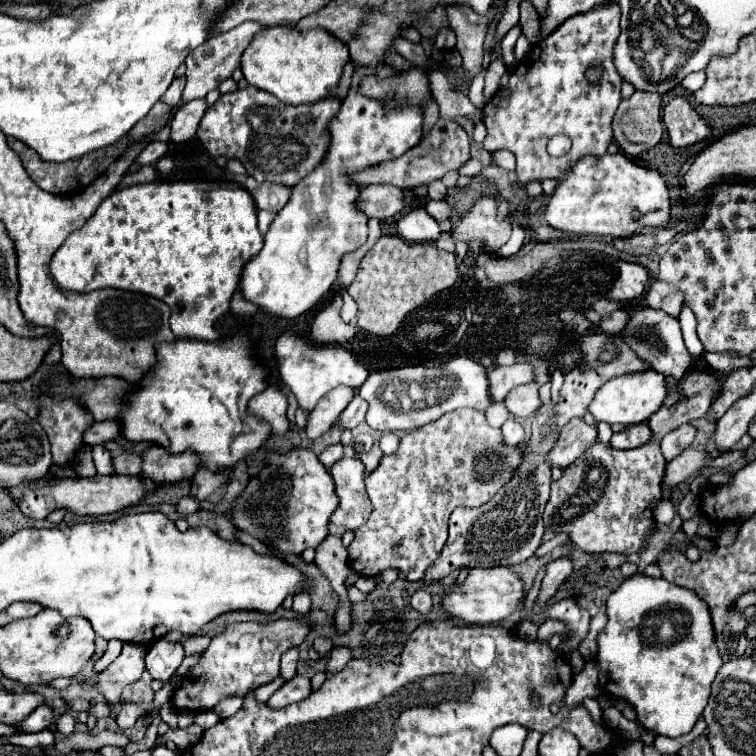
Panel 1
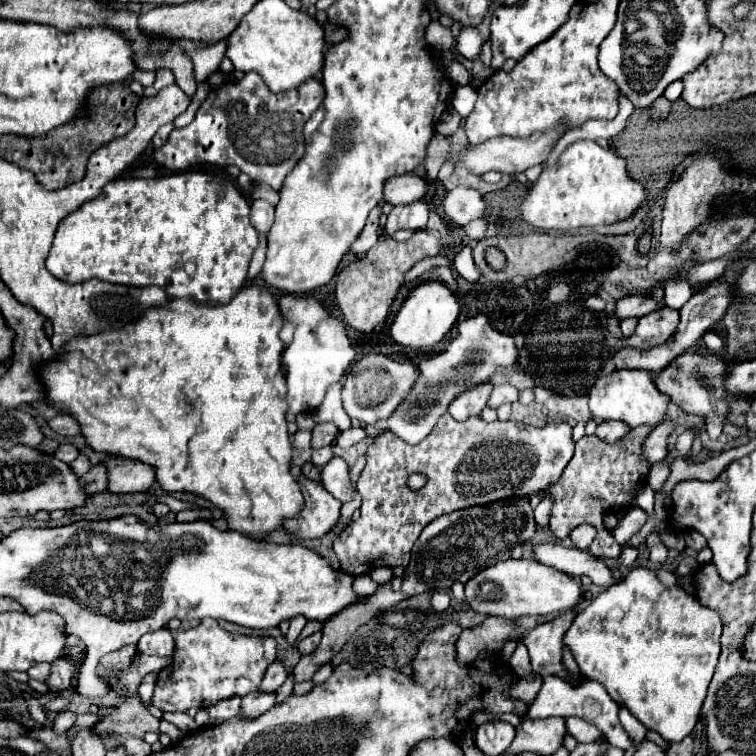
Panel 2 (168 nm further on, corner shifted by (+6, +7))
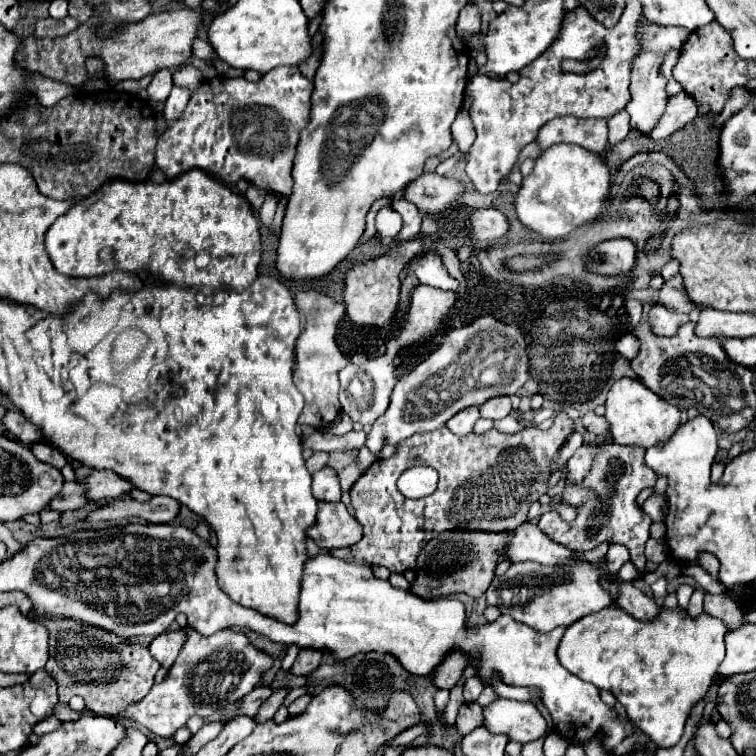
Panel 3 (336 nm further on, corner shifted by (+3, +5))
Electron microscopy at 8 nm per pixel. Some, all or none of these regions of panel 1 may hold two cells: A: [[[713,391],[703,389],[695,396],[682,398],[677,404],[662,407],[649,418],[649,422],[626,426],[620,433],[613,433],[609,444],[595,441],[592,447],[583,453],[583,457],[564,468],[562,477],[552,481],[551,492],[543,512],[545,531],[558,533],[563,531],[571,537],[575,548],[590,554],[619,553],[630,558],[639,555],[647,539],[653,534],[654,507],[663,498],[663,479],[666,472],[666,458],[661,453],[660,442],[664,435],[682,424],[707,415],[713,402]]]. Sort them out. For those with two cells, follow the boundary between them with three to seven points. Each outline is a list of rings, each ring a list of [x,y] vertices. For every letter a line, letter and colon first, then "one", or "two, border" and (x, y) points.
A: two, border (648, 423), (652, 437), (645, 444), (628, 449), (615, 448), (609, 444)

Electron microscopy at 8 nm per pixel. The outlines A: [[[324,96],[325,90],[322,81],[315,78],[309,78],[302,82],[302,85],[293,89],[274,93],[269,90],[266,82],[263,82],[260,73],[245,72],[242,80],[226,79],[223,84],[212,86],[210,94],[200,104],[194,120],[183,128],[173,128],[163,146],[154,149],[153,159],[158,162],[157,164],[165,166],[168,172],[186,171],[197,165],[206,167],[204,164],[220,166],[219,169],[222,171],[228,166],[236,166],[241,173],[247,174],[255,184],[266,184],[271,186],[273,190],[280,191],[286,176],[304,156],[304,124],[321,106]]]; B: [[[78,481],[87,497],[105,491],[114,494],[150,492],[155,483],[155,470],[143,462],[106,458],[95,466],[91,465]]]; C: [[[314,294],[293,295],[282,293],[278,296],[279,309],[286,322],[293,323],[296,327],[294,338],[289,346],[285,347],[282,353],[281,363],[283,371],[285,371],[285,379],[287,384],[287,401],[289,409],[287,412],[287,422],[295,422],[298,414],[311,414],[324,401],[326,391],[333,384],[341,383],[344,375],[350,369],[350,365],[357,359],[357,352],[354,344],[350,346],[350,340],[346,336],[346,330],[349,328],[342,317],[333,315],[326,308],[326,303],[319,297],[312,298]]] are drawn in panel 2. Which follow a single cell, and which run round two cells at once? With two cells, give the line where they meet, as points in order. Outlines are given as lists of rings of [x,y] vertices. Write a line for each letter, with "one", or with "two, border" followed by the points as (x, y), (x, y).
A: one
B: two, border (99, 463), (104, 466), (106, 471), (107, 490)
C: one

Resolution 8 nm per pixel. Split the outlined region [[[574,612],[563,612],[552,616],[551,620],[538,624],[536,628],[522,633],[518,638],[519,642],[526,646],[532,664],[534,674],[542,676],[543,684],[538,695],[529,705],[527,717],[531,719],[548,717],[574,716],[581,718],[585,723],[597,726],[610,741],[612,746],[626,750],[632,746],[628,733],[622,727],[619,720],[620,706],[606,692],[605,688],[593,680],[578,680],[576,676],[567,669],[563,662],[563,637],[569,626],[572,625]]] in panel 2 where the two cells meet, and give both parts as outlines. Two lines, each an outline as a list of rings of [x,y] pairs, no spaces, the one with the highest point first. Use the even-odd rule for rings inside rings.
[[[563,612],[536,628],[522,633],[519,642],[526,646],[534,674],[558,676],[566,683],[577,685],[579,680],[563,662],[563,637],[572,625],[574,612]]]
[[[547,675],[543,677],[542,688],[538,695],[529,705],[527,717],[531,719],[548,718],[548,717],[567,717],[574,716],[581,718],[585,723],[597,726],[606,736],[607,741],[610,741],[612,746],[617,746],[618,749],[626,750],[632,746],[632,742],[628,737],[628,733],[622,727],[619,720],[620,706],[606,692],[605,688],[598,682],[593,680],[582,679],[577,685],[566,683],[558,676]]]

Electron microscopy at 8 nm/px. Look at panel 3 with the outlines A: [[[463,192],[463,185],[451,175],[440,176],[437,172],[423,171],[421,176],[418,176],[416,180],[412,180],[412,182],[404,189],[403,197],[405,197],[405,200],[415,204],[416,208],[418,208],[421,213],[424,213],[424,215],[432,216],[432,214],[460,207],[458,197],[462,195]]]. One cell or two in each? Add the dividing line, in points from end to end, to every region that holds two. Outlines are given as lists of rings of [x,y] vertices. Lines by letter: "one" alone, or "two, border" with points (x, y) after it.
A: one

